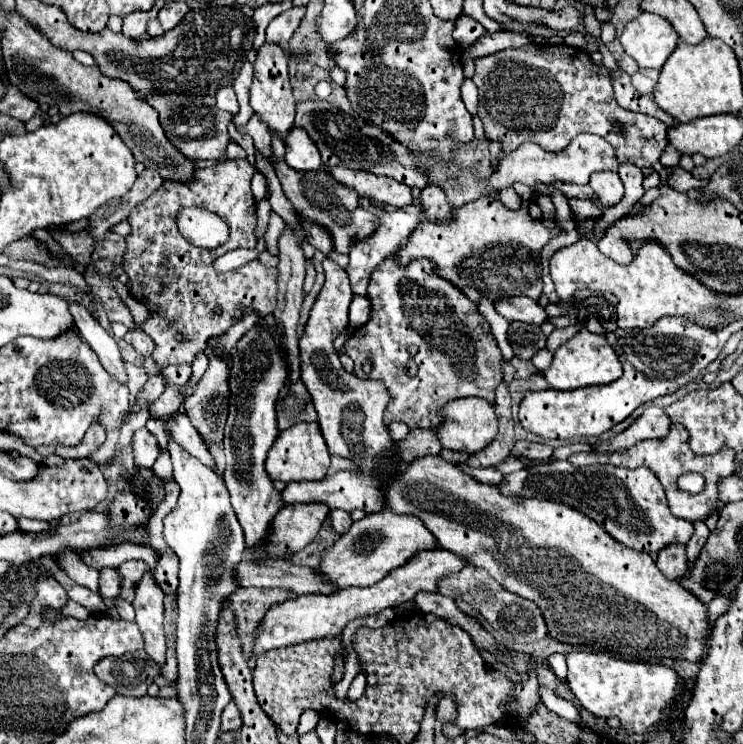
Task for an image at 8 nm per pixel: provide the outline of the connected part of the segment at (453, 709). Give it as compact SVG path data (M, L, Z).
M441 699L437 705L437 715L445 715L445 723L453 723L453 719L457 719L457 703L453 703L453 699Z

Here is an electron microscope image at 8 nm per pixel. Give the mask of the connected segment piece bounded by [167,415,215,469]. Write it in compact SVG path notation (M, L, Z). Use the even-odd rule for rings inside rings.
M175 415L171 421L167 421L167 425L169 425L169 429L171 429L171 433L173 433L173 437L175 437L175 441L179 445L183 445L201 463L205 463L207 467L215 469L213 455L209 453L203 437L195 431L195 427L191 425L191 421L189 421L187 415Z

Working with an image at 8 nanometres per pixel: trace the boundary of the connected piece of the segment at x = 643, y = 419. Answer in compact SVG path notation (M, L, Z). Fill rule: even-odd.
M649 407L631 427L619 433L613 441L599 441L595 443L597 453L613 453L621 449L633 447L641 439L661 439L667 435L671 427L669 417L659 407Z

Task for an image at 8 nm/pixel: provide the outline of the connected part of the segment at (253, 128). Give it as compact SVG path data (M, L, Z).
M253 115L249 119L249 123L241 131L247 133L247 135L251 135L253 141L255 141L255 149L259 149L265 157L269 157L269 151L271 151L271 135L269 135L269 129L257 119L257 115Z

